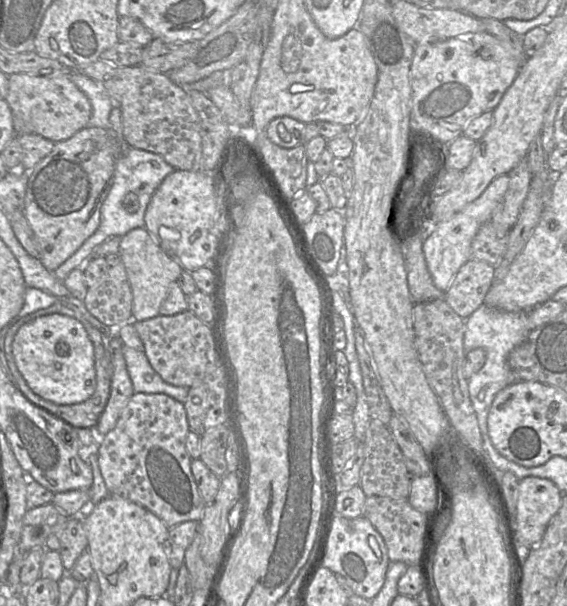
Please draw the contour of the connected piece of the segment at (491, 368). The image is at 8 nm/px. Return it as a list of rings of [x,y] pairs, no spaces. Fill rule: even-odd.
[[[483,303],[467,319],[464,319],[463,347],[465,354],[475,348],[483,348],[486,352],[486,360],[482,368],[468,378],[468,390],[472,406],[474,408],[481,436],[486,435],[490,439],[487,428],[487,418],[495,395],[506,386],[515,382],[511,373],[507,358],[511,350],[523,342],[529,335],[527,311],[508,312],[490,307]]]

